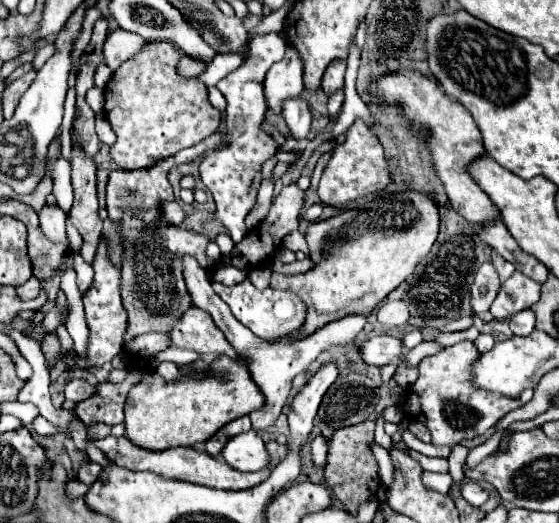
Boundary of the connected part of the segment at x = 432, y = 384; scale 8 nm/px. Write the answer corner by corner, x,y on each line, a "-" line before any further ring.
460,341
446,347
442,353
424,357
418,365
418,381
410,387
412,395
420,397
420,413
417,420
430,431
432,445
454,447
464,439
474,439
484,435
500,417
508,411
522,407
532,399
532,389
522,391
518,399
510,399
484,389
474,389
470,383
470,363
478,357
478,349
472,341

